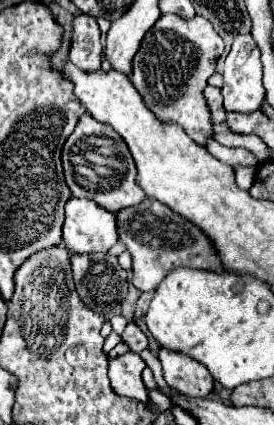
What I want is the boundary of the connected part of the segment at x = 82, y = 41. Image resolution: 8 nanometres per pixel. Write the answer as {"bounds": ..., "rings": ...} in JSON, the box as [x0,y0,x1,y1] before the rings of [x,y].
{"bounds":[70,16,102,72],"rings":[[[74,16],[72,22],[72,42],[70,42],[70,60],[86,72],[94,72],[102,62],[102,44],[100,28],[92,16]]]}

